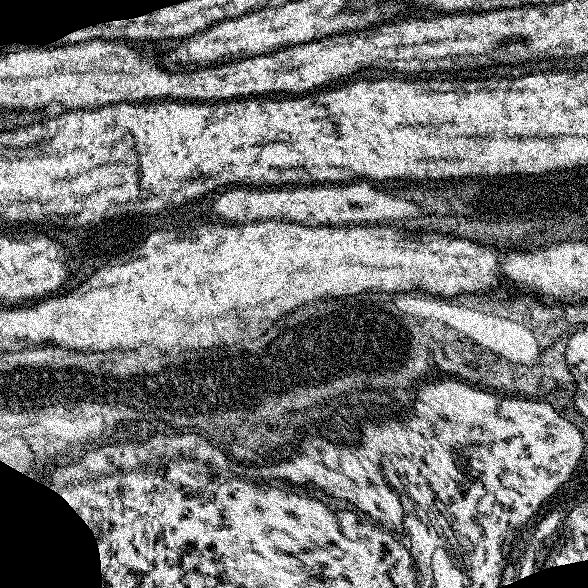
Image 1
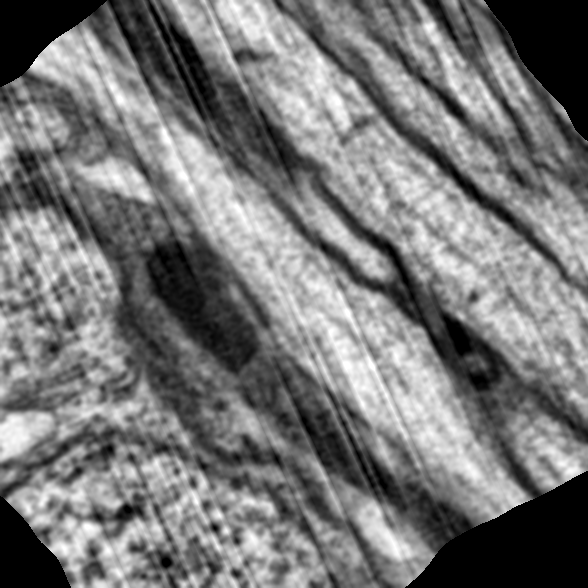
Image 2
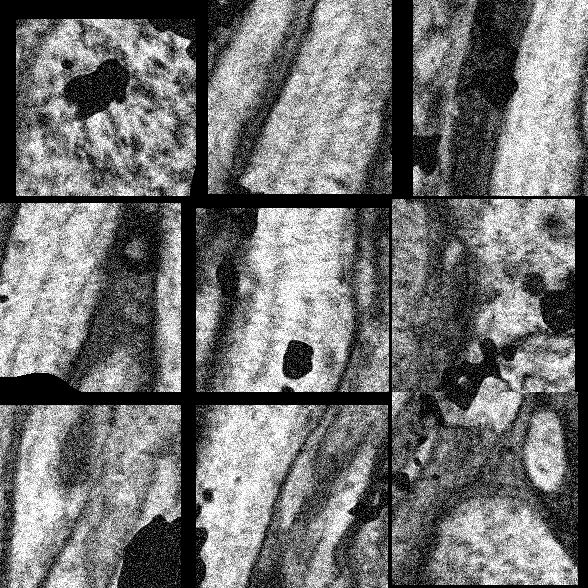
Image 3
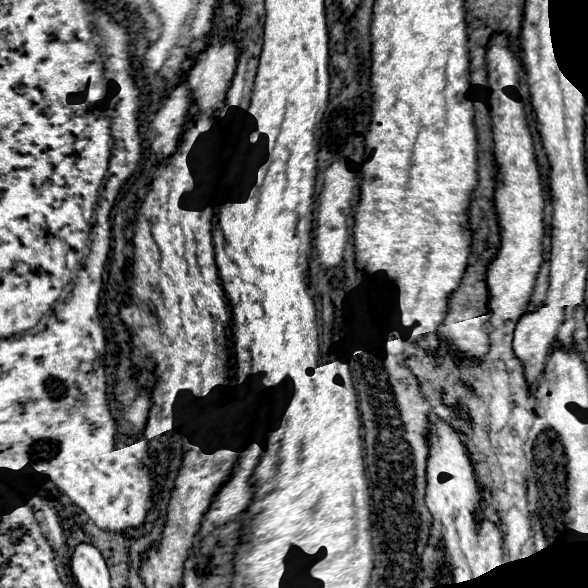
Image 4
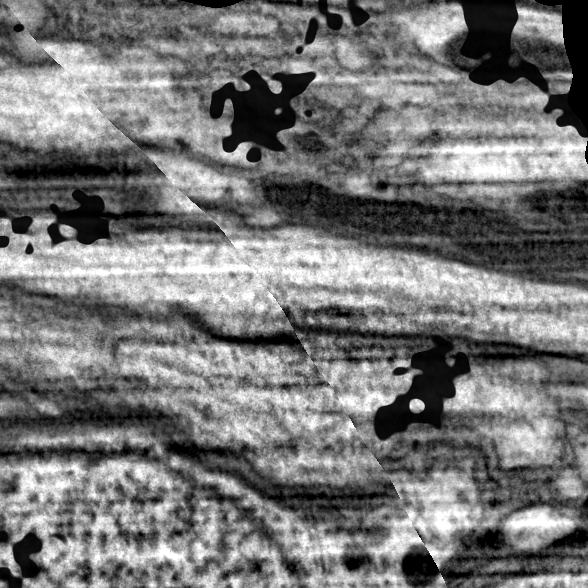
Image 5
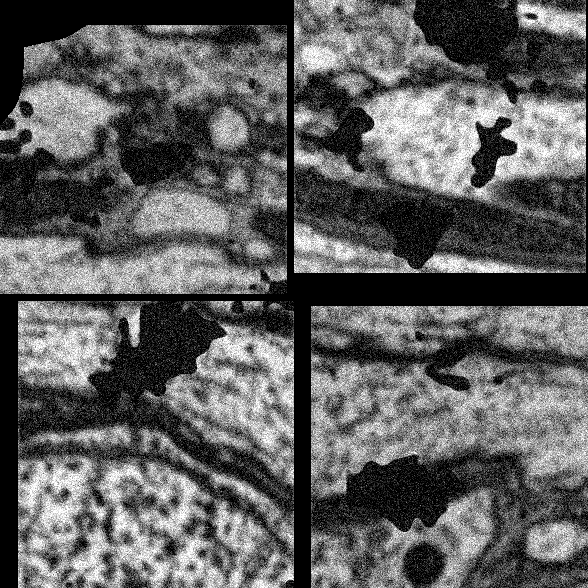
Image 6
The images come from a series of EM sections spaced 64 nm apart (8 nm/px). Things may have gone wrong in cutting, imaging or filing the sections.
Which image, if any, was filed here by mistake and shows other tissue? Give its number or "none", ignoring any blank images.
none

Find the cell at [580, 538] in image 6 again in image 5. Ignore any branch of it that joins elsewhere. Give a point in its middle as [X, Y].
[536, 529]

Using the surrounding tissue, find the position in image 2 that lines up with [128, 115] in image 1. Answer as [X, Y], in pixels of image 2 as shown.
[530, 258]

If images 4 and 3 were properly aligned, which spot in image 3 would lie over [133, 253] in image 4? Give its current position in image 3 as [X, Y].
[427, 370]

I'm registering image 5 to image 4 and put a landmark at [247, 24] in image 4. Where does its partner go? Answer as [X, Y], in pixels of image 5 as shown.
[21, 314]

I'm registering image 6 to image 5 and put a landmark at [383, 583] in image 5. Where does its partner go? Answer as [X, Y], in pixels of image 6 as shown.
[384, 584]

